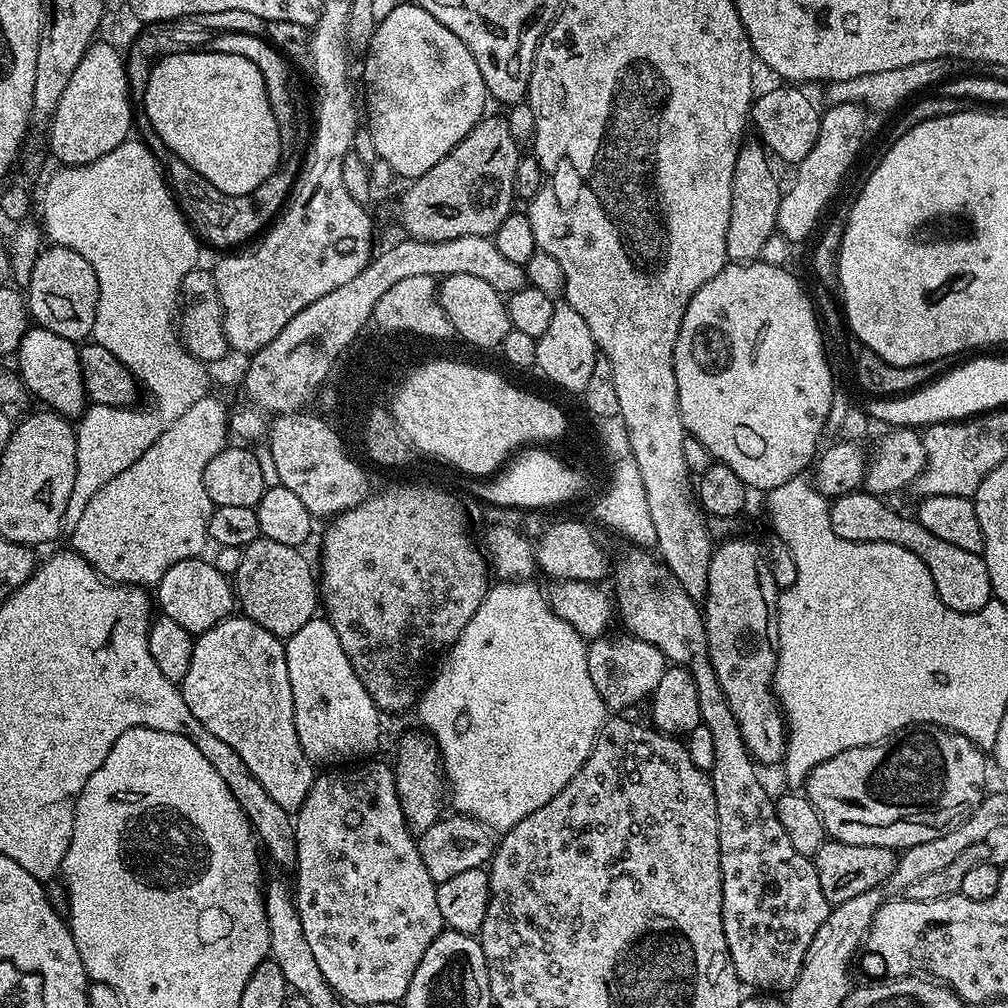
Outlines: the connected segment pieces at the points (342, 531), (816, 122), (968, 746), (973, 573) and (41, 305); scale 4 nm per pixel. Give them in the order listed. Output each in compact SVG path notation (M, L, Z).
M400 484L397 488L388 488L385 492L373 491L364 500L350 510L340 512L327 521L328 529L324 532L324 541L320 544L320 568L318 564L318 592L322 597L322 608L326 611L326 619L337 631L338 639L346 652L350 664L358 680L366 688L366 693L373 699L381 713L404 712L413 707L418 700L415 676L420 672L420 664L427 662L431 656L439 657L447 653L457 638L466 630L466 622L474 618L478 606L486 598L490 587L490 564L482 551L481 545L472 541L468 533L468 520L462 509L456 505L456 500L448 492L440 488L427 488L424 484Z
M780 86L784 88L772 88L755 97L750 113L751 123L756 124L756 130L760 134L765 149L777 161L785 160L791 166L798 166L814 150L814 142L818 138L820 129L821 109L812 105L812 100L806 93L800 92L796 86Z
M913 726L895 732L879 744L842 750L842 754L834 754L834 758L814 766L806 781L806 795L814 810L818 810L824 831L831 839L903 850L918 846L918 842L930 842L930 838L942 838L942 834L954 830L981 804L986 795L984 783L988 780L984 756L980 747L962 734L935 726Z
M863 490L837 496L829 505L830 524L834 534L846 541L886 541L902 546L926 562L943 605L956 613L976 613L991 599L989 571L981 553L964 550L943 541L913 517L902 516L881 497Z
M52 244L40 252L26 287L28 315L39 327L73 342L84 342L92 336L98 310L98 278L82 254Z

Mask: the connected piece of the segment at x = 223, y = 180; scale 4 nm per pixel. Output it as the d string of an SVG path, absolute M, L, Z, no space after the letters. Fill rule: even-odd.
M239 51L172 53L156 61L146 83L142 101L148 128L162 138L165 149L175 159L193 167L206 182L213 183L222 194L241 196L250 194L280 165L280 121L274 118L270 98L266 94L266 82L258 66Z

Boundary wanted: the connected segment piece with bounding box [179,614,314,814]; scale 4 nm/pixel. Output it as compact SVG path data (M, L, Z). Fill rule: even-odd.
M243 614L230 615L218 622L218 626L195 637L190 670L179 689L184 695L186 706L190 706L190 714L194 714L194 718L198 718L198 722L202 722L210 734L222 738L222 742L226 742L226 746L230 746L234 754L246 762L250 774L262 782L262 790L266 790L266 794L270 794L270 798L274 798L282 810L295 814L300 811L306 794L310 794L314 765L299 745L284 647L285 641L281 637L270 634L270 630L258 626L258 622Z

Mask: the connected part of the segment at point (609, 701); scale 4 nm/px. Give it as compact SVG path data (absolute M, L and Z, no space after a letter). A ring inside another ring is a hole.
M605 634L593 639L588 644L586 670L590 670L590 682L594 682L594 690L598 690L605 709L620 714L625 711L623 708L632 708L639 700L647 701L651 697L652 691L658 686L658 682L662 682L662 674L666 667L666 661L662 650L658 650L650 642L638 640L631 634L623 634L624 636L612 635Z

